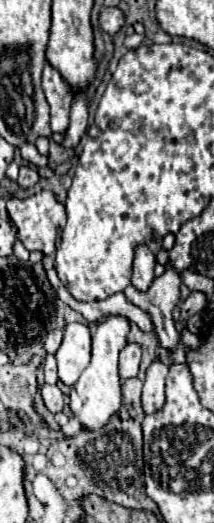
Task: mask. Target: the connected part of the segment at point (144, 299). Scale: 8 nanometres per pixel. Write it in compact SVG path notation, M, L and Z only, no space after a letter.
M166 266L164 274L154 278L152 286L144 294L140 294L140 290L136 290L132 284L124 290L128 302L150 314L160 346L168 352L174 352L180 344L180 334L172 320L172 310L180 302L180 284L180 274L176 274L172 266Z

